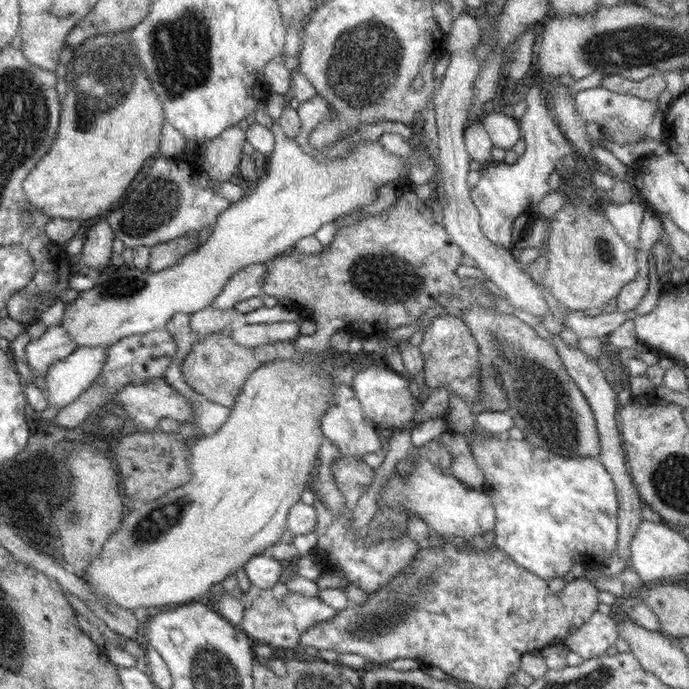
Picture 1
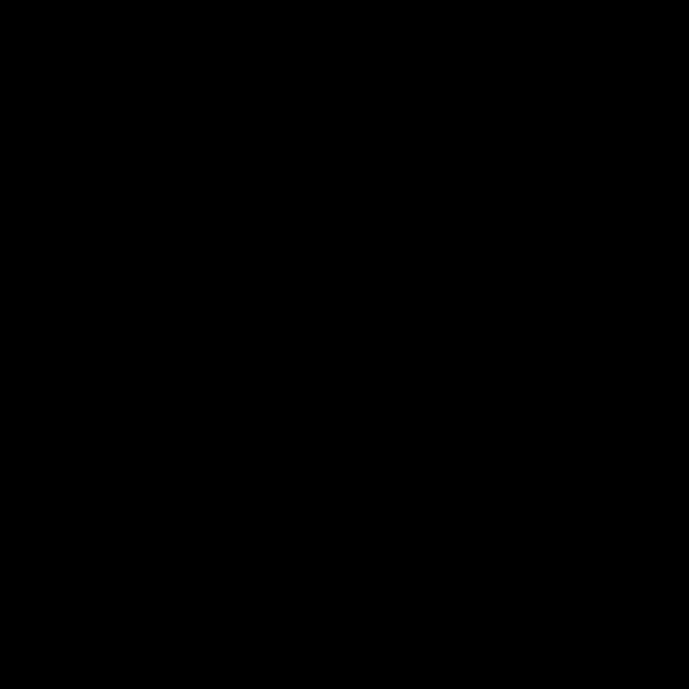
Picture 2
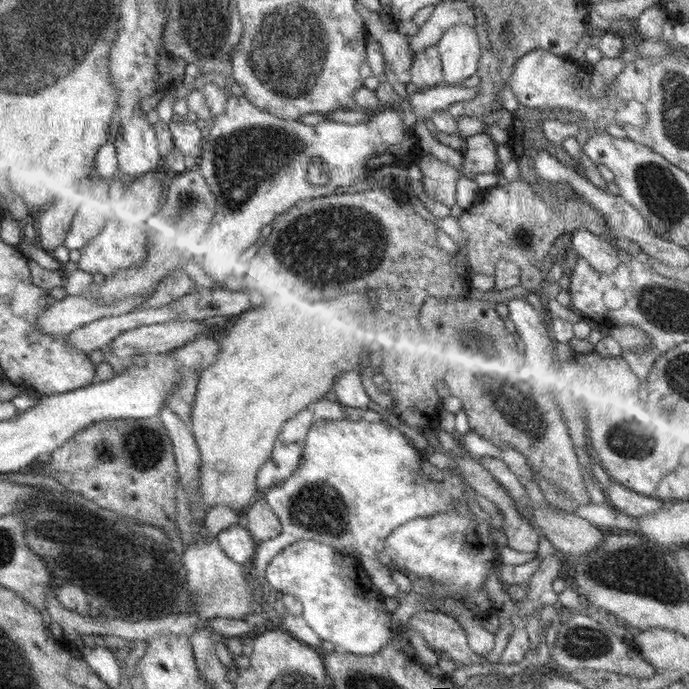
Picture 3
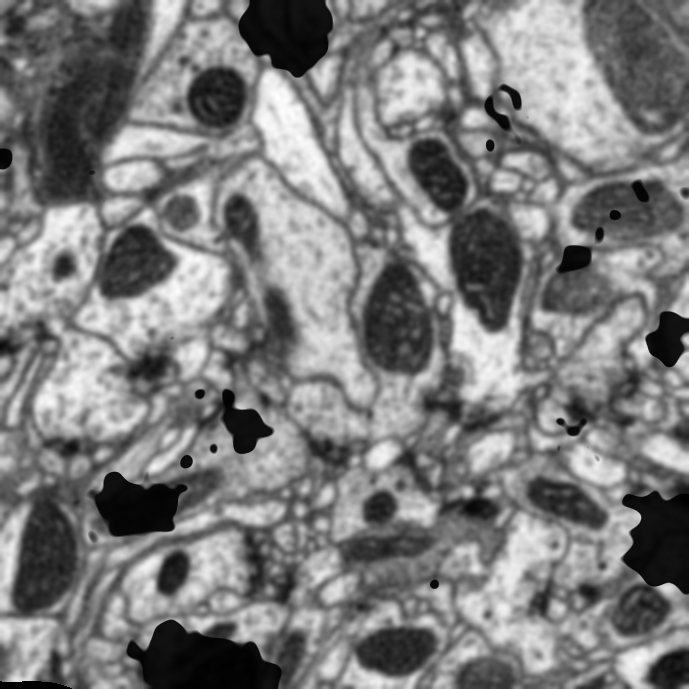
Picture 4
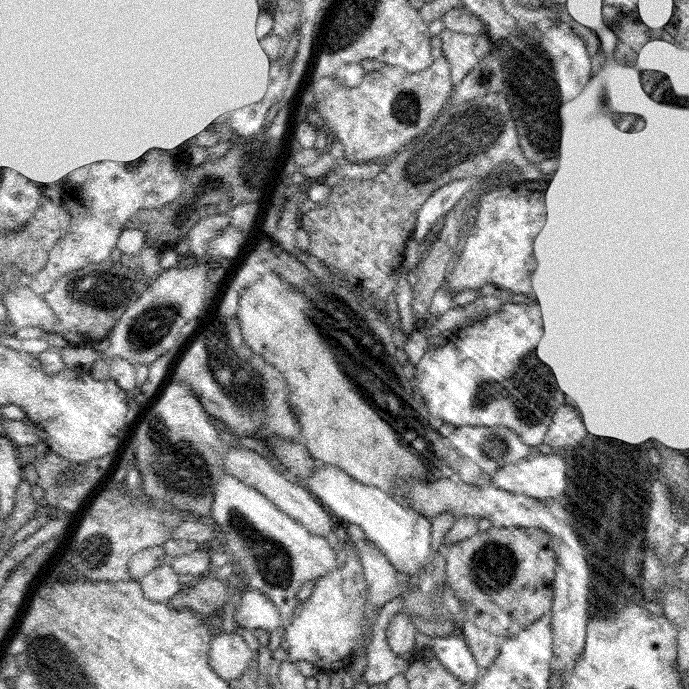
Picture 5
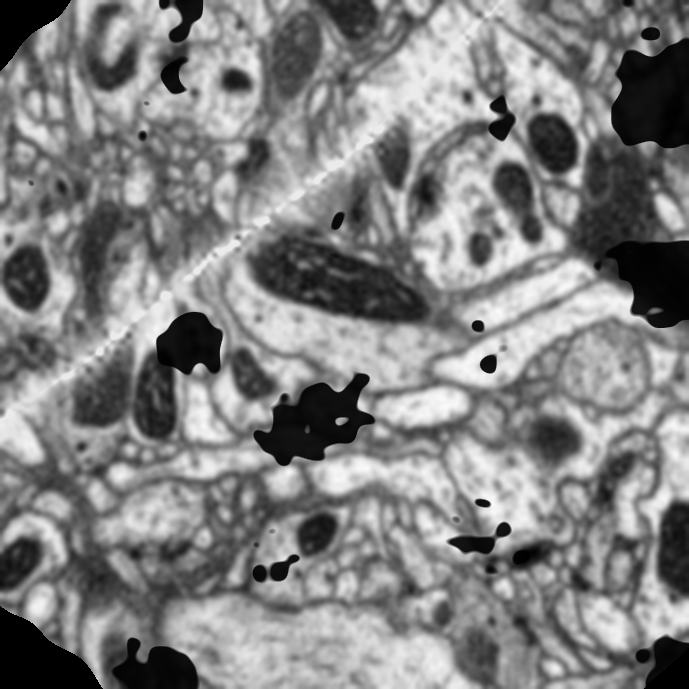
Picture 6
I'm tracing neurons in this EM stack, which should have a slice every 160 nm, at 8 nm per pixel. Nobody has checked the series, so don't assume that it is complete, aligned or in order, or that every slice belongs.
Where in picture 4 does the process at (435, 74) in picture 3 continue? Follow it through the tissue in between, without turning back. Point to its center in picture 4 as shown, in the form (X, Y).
(551, 418)

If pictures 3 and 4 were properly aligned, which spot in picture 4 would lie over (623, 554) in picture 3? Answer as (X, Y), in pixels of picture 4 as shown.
(60, 563)

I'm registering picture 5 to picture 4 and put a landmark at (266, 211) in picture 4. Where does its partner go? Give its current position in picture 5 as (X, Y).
(414, 471)

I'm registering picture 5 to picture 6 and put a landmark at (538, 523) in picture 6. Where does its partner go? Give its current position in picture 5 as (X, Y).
(354, 651)

